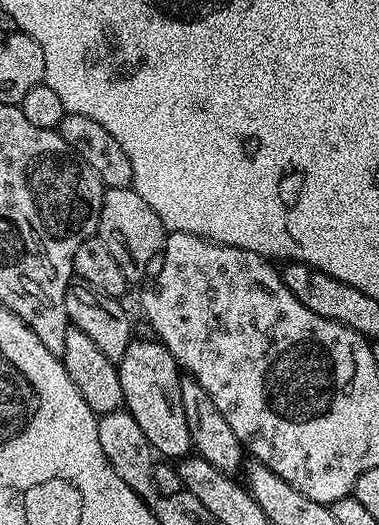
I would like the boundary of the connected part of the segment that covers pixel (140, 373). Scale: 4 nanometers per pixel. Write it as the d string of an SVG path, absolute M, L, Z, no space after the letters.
M131 338L128 349L124 349L124 357L116 364L122 401L153 450L167 460L179 461L192 451L188 420L184 417L184 405L180 405L180 368L163 343L150 339Z

